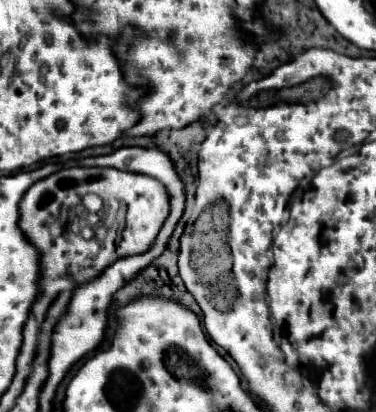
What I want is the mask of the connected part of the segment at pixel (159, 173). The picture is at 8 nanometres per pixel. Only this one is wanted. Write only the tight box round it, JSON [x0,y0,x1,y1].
[84,147,186,239]

